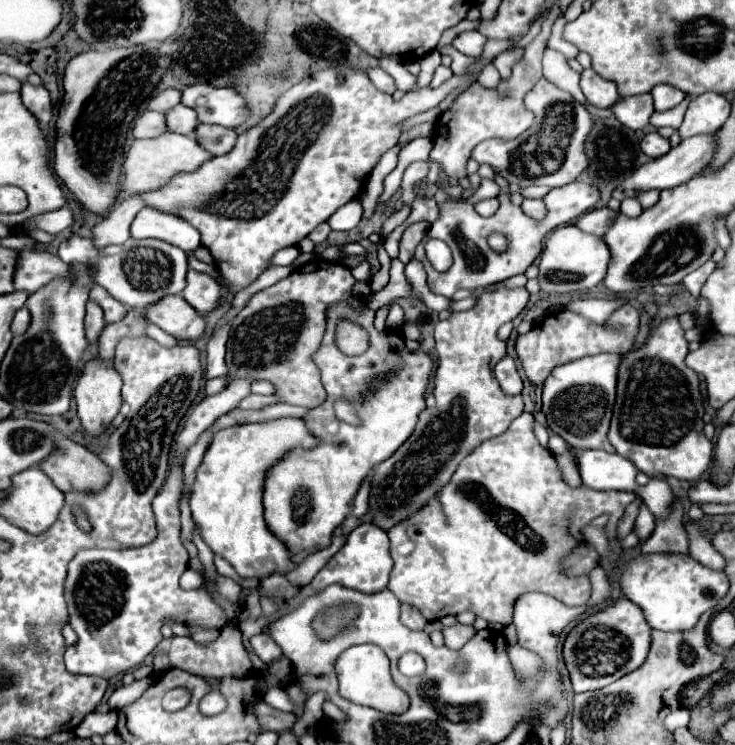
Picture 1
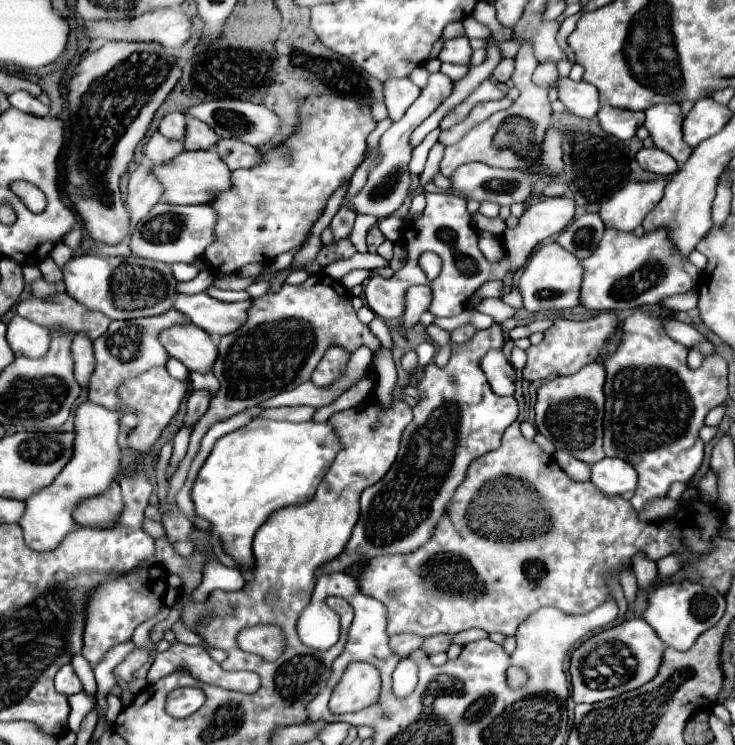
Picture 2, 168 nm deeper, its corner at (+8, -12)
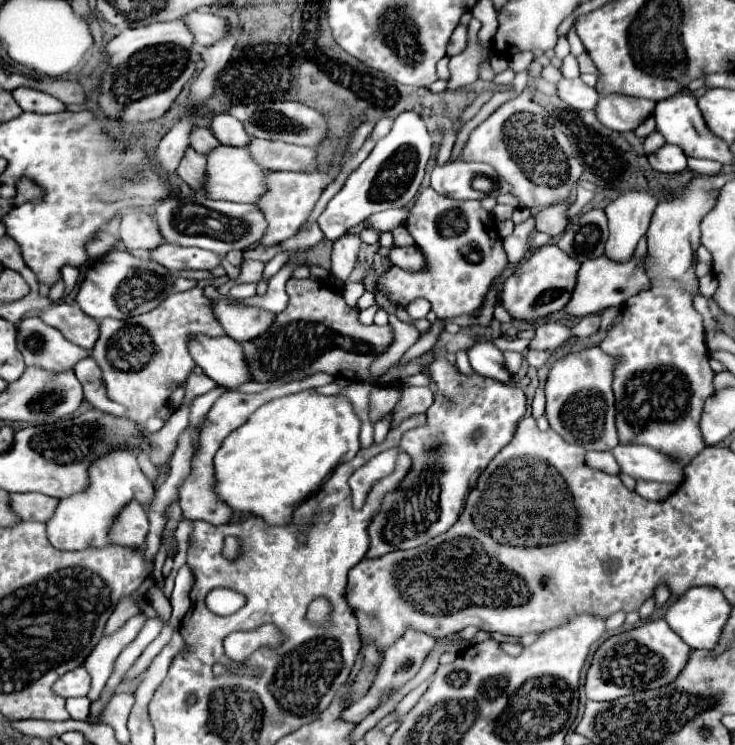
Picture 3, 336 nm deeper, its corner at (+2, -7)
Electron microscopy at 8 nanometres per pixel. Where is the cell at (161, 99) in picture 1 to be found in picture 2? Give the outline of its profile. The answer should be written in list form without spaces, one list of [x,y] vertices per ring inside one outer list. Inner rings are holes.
[[[168,112],[162,116],[162,120],[158,124],[158,132],[164,134],[166,138],[182,140],[184,124],[186,124],[186,116],[182,112]]]

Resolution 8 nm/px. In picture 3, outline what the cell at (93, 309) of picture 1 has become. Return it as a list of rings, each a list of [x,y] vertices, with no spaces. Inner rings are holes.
[[[86,357],[82,359],[78,365],[76,365],[76,377],[78,381],[82,383],[84,387],[84,399],[94,407],[94,409],[100,409],[100,411],[106,411],[110,415],[118,415],[118,417],[124,417],[126,415],[126,407],[114,403],[108,399],[106,391],[100,391],[102,389],[102,371],[98,369],[96,361],[92,357]]]

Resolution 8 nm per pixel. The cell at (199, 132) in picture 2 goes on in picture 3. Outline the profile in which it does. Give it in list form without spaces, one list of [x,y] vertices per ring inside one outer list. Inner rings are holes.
[[[216,115],[212,119],[210,129],[214,131],[214,135],[218,137],[218,141],[222,145],[236,145],[236,147],[246,147],[246,143],[250,143],[250,133],[242,127],[242,123],[238,123],[238,119],[232,119],[232,115]]]

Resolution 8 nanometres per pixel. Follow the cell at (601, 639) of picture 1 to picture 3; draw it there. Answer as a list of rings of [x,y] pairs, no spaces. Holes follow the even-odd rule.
[[[664,619],[648,621],[642,627],[618,633],[604,641],[596,651],[584,685],[586,697],[590,701],[614,701],[630,693],[664,687],[682,673],[690,651],[692,649],[670,629]]]

